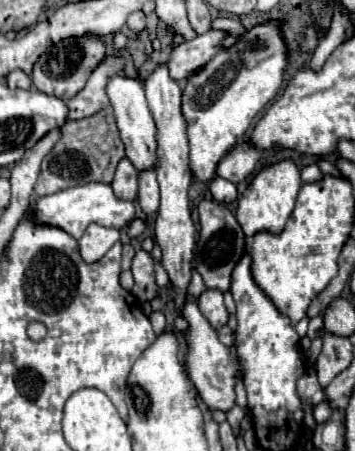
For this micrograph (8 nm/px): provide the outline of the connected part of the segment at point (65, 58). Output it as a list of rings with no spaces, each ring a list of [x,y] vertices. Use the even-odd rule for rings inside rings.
[[[73,37],[73,39],[65,39],[57,45],[53,45],[51,49],[47,49],[35,63],[33,67],[33,85],[37,89],[41,89],[43,93],[61,97],[61,99],[71,99],[75,97],[87,83],[89,75],[97,69],[97,65],[103,61],[107,53],[107,45],[103,41],[99,41],[97,37]]]

